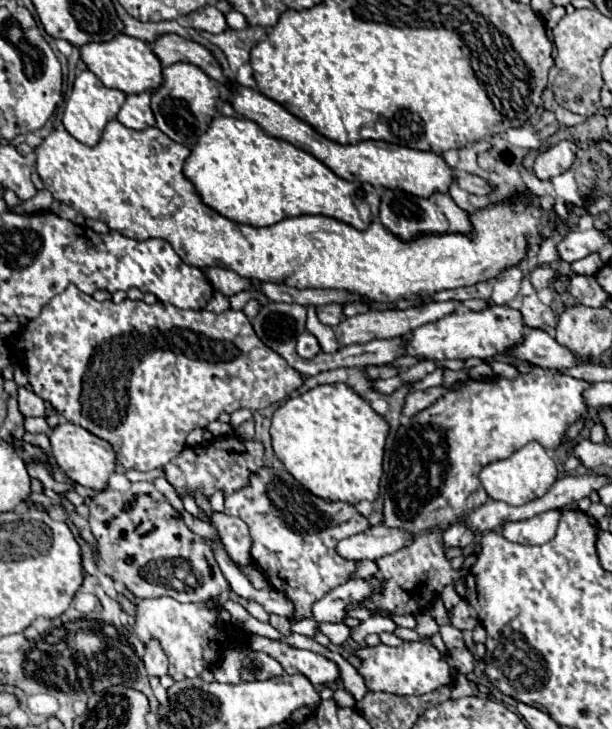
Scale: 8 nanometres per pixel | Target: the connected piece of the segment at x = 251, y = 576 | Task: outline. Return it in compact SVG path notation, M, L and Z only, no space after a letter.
M236 564L236 568L238 568L242 574L248 576L248 580L252 582L254 588L264 588L264 586L268 586L264 574L262 574L254 564L248 564L248 566L240 566L240 564Z

